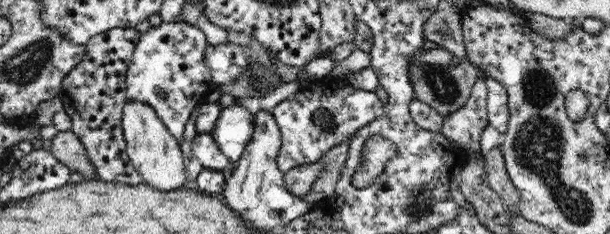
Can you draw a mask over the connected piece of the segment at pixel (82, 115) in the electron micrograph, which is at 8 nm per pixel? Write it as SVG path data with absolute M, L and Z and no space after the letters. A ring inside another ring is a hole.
M114 28L92 36L85 43L81 62L70 70L62 82L59 100L71 118L71 131L85 146L86 155L95 167L98 180L131 186L142 183L142 176L133 166L126 151L122 129L122 112L126 98L126 76L141 38L137 29Z

